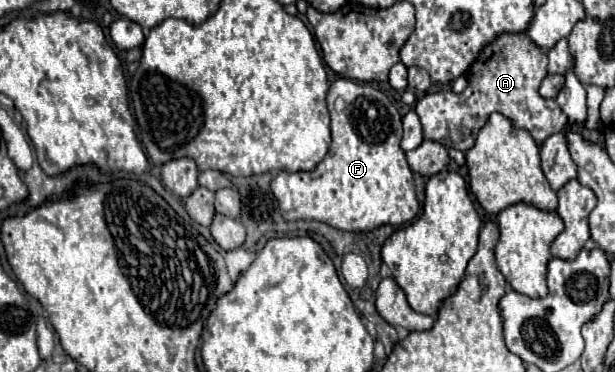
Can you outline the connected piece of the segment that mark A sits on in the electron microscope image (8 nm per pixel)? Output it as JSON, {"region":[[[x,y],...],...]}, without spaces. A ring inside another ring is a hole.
{"region":[[[507,33],[491,41],[471,67],[467,89],[457,95],[453,91],[429,93],[417,101],[417,115],[423,125],[423,139],[437,141],[445,147],[467,151],[475,145],[479,129],[491,113],[501,113],[511,119],[515,129],[527,129],[537,145],[549,135],[559,133],[569,123],[555,99],[543,99],[539,85],[547,75],[547,55],[525,33]]]}

